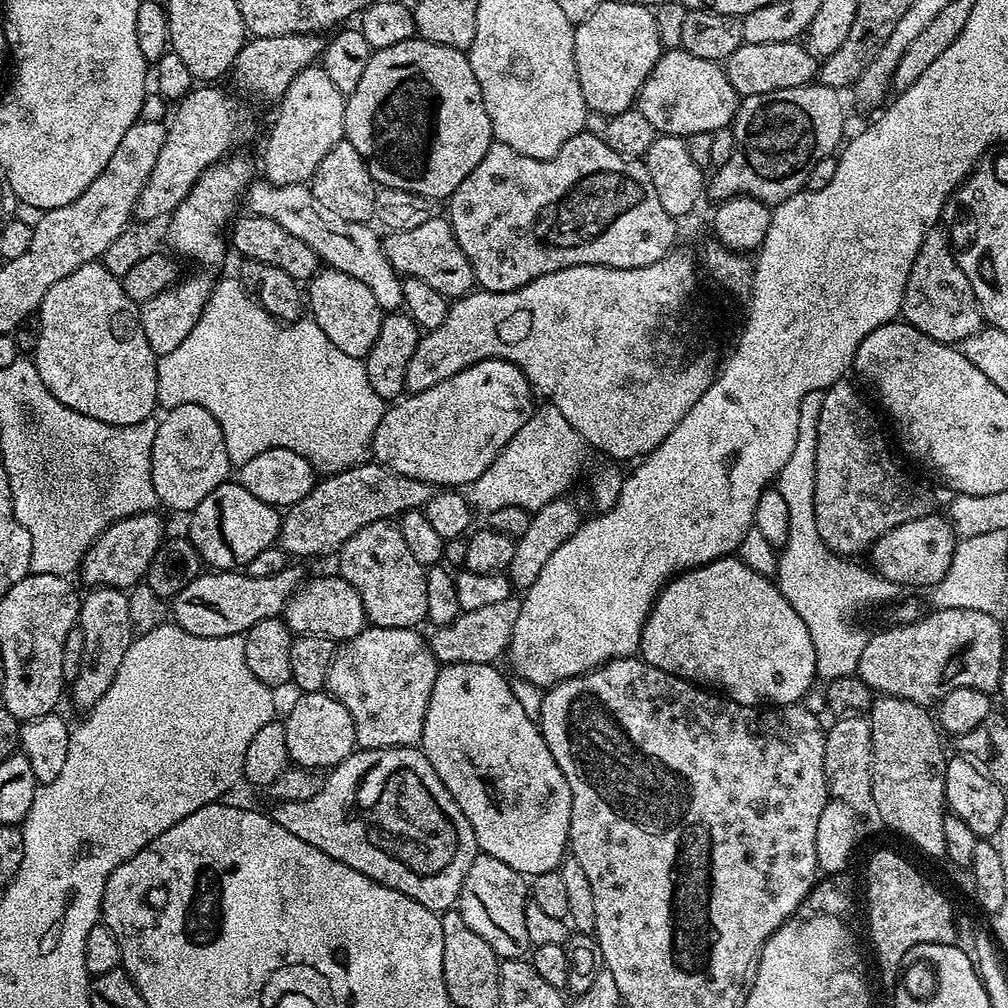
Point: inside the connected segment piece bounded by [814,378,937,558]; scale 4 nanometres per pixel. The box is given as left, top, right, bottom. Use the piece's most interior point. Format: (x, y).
(861, 491)

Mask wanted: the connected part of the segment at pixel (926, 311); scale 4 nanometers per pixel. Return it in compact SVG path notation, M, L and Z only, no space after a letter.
M937 226L928 231L926 238L922 238L922 246L918 246L914 266L910 266L910 274L906 278L900 316L903 323L914 326L922 334L953 346L978 334L985 327L986 321L978 306L974 286L970 278L962 274L962 266L958 266L952 242L943 227Z

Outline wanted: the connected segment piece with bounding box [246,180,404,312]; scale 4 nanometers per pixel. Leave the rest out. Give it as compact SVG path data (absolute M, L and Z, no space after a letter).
M256 180L249 185L246 193L246 204L250 206L249 211L255 216L269 217L272 221L278 222L287 233L294 238L302 239L302 242L315 250L316 256L333 271L348 273L352 278L356 278L360 282L366 283L370 288L370 292L377 299L381 311L396 312L403 307L404 303L404 285L400 274L393 270L389 260L385 256L383 239L380 234L376 234L369 223L356 223L352 226L352 234L344 234L332 230L324 220L325 215L319 205L316 205L311 193L306 191L305 185L287 184L286 186L278 186L265 180Z

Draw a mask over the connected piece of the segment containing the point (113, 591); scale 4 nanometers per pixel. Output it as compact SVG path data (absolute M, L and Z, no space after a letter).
M97 587L89 592L92 593L79 601L78 630L84 639L84 656L74 669L76 677L70 680L72 700L83 710L91 710L102 694L110 690L110 682L114 682L114 674L118 674L118 666L122 666L122 658L126 658L126 650L134 639L128 592L118 588Z

